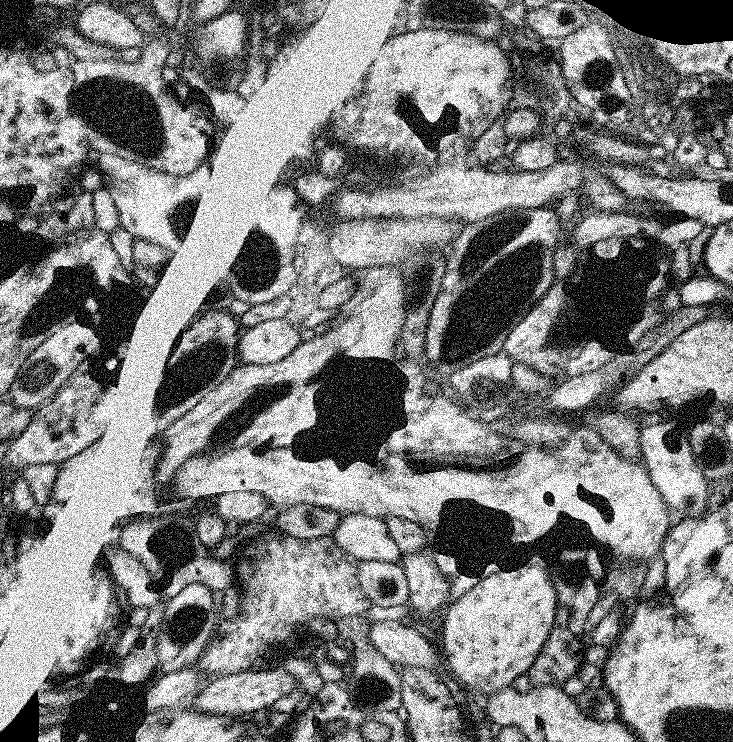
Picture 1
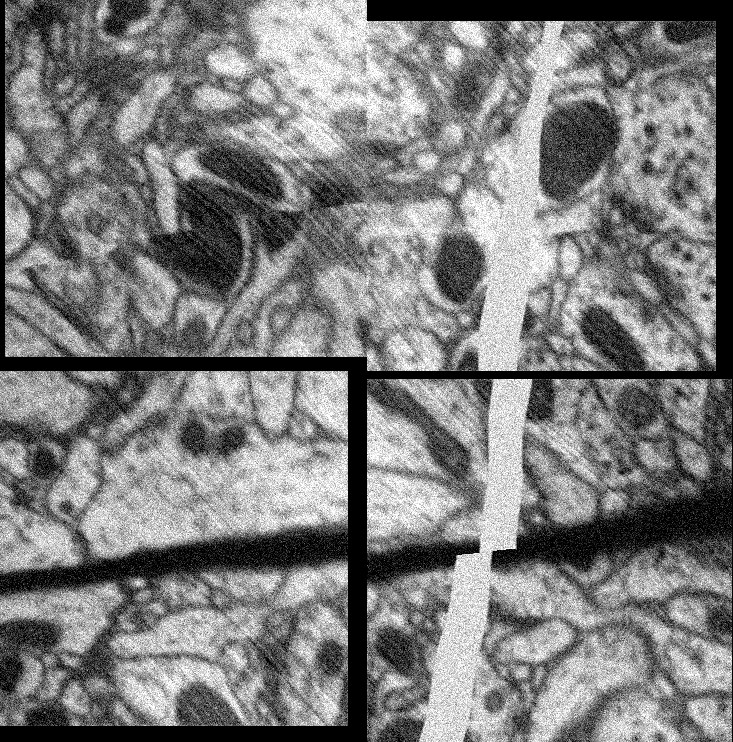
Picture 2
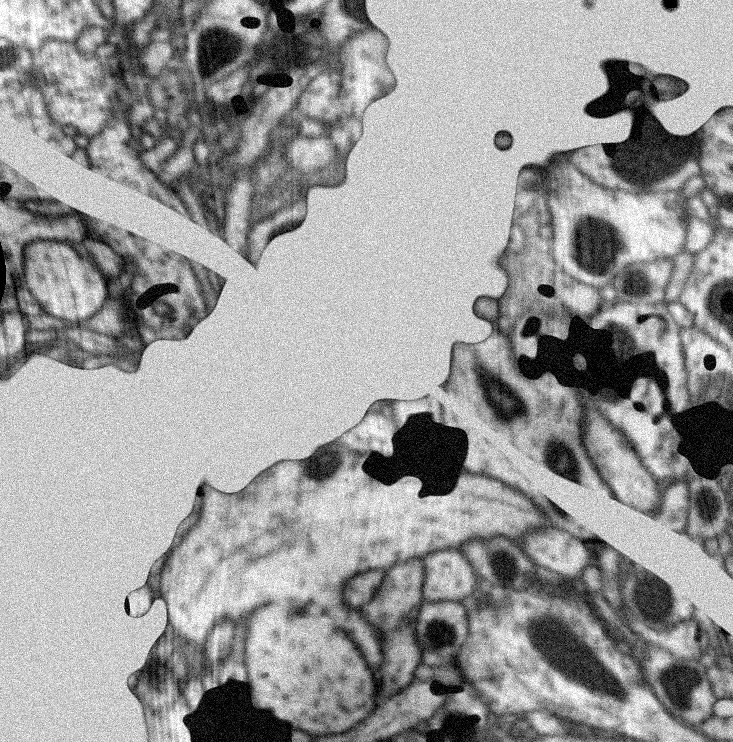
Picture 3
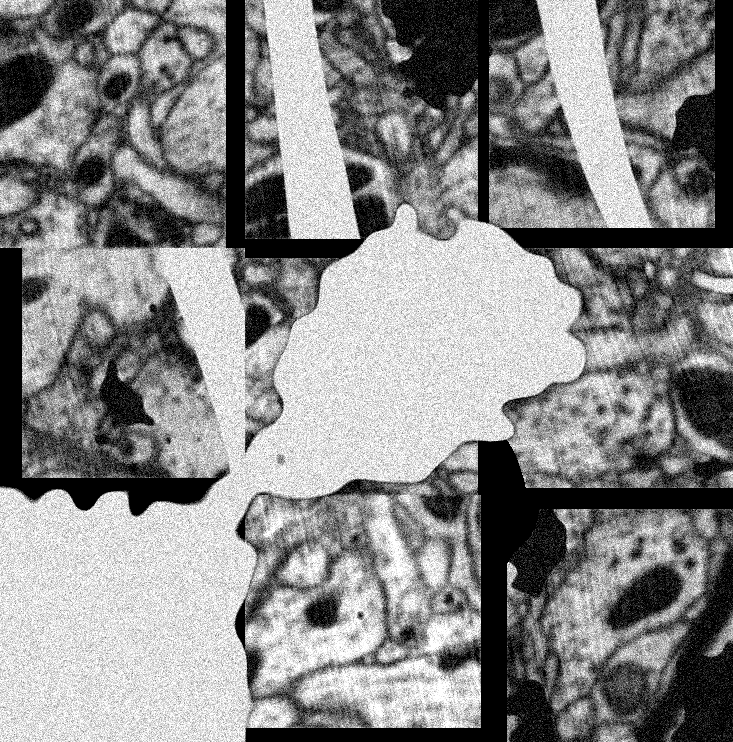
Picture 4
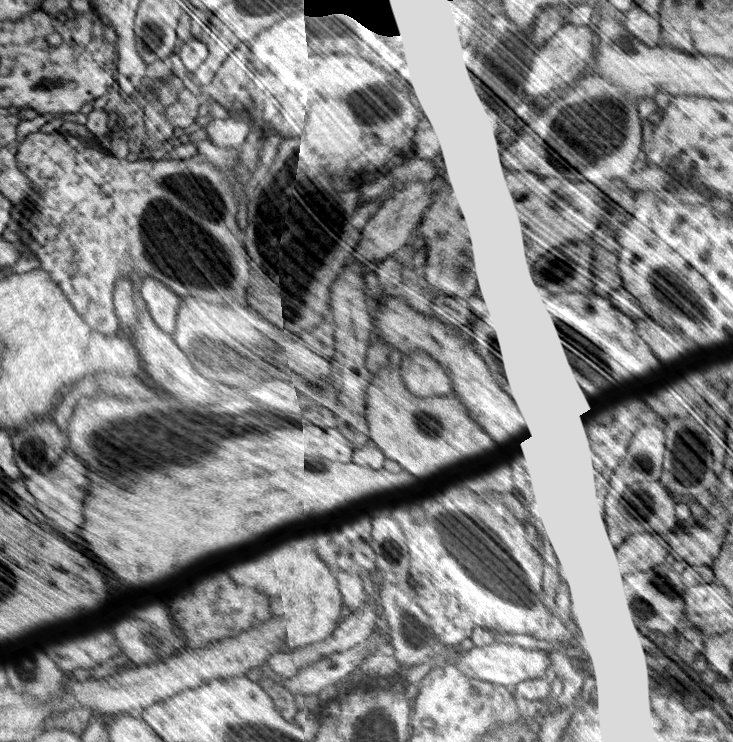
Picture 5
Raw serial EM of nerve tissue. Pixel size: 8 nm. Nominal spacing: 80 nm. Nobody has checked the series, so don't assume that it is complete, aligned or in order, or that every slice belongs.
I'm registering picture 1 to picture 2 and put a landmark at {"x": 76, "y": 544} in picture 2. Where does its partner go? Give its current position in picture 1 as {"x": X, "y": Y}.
{"x": 676, "y": 547}

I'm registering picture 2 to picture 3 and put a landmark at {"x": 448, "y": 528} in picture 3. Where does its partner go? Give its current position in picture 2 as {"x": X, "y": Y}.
{"x": 316, "y": 503}

